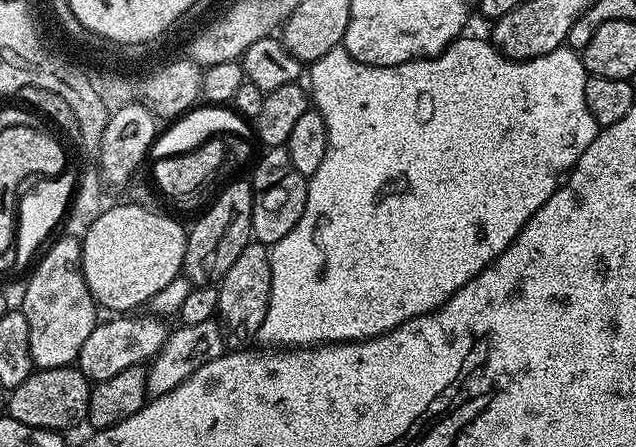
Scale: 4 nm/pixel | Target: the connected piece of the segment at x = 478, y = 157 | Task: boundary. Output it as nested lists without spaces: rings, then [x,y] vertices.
[[[460,35],[456,37],[442,53],[437,53],[433,57],[406,61],[400,65],[363,65],[359,61],[354,61],[349,55],[349,51],[342,47],[329,51],[329,55],[321,55],[321,59],[310,62],[311,85],[309,84],[309,97],[313,102],[314,108],[318,109],[319,114],[325,119],[325,125],[329,131],[329,143],[325,151],[325,159],[321,159],[321,167],[317,167],[317,171],[307,182],[307,202],[305,203],[305,211],[301,215],[301,219],[297,219],[297,227],[293,227],[293,231],[289,231],[289,235],[285,235],[285,239],[281,239],[276,245],[270,246],[271,294],[269,295],[269,307],[265,311],[265,319],[261,323],[257,334],[258,344],[263,344],[260,346],[314,347],[328,343],[368,341],[370,337],[379,337],[382,333],[388,333],[388,331],[397,328],[401,323],[405,323],[409,319],[432,313],[435,309],[440,309],[456,291],[461,287],[465,287],[465,283],[469,283],[486,265],[494,263],[509,248],[515,236],[525,227],[527,220],[555,194],[555,190],[559,188],[564,174],[574,169],[577,159],[583,154],[585,147],[589,147],[589,143],[593,143],[597,126],[593,115],[589,115],[589,107],[585,107],[585,83],[589,74],[583,65],[582,56],[576,50],[570,47],[560,47],[549,51],[549,55],[541,55],[531,61],[512,61],[510,57],[500,53],[490,40],[484,39],[482,41],[479,37],[467,36]]]

